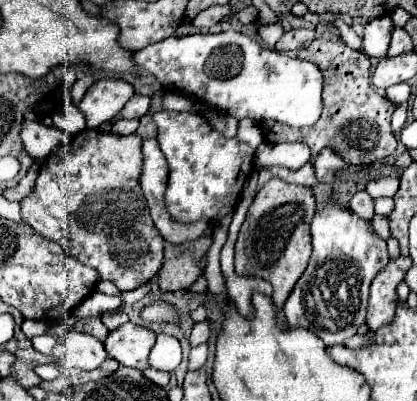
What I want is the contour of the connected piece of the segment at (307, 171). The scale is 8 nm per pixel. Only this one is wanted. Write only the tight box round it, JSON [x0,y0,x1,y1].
[266,162,316,186]

